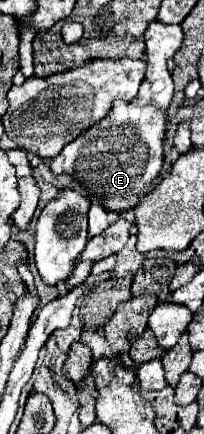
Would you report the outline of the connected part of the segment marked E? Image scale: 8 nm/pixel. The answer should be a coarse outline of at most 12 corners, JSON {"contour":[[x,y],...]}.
{"contour":[[180,25],[146,29],[146,77],[50,159],[108,211],[164,161]]}

